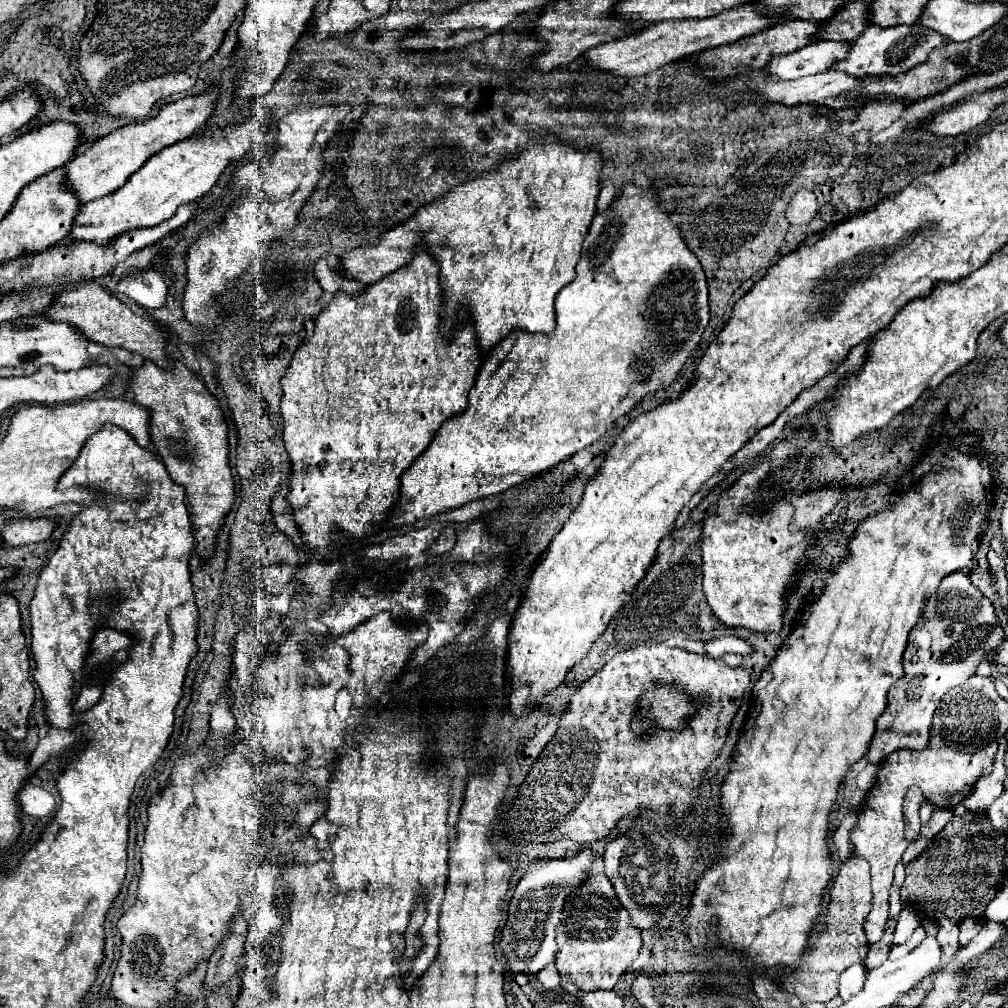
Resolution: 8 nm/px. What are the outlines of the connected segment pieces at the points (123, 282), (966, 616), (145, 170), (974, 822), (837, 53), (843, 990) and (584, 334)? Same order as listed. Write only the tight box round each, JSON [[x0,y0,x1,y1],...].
[[107,268,169,310],[867,572,1003,762],[71,110,271,246],[901,808,1007,924],[767,40,847,80],[839,964,867,1002],[391,184,709,526]]

